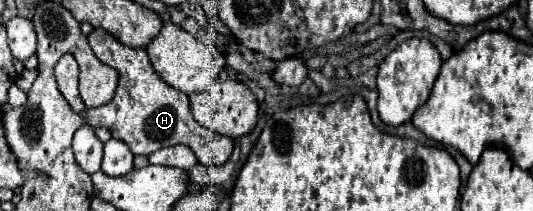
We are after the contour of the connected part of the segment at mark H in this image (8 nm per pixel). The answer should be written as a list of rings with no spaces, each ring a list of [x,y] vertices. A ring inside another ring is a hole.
[[[94,28],[88,36],[90,46],[96,54],[96,58],[108,66],[112,66],[118,76],[118,88],[114,98],[100,106],[100,108],[92,108],[86,110],[84,102],[78,94],[78,74],[76,74],[76,58],[72,54],[64,54],[54,72],[56,72],[56,82],[58,82],[58,90],[62,92],[62,96],[68,100],[70,108],[74,112],[86,112],[86,120],[90,126],[98,128],[98,126],[106,126],[112,132],[112,138],[126,142],[126,146],[132,150],[132,154],[144,154],[150,156],[152,152],[164,148],[164,146],[174,146],[174,144],[184,144],[188,148],[192,148],[192,152],[198,156],[198,162],[202,162],[204,166],[222,166],[234,148],[232,138],[216,134],[212,130],[208,130],[206,126],[200,126],[190,112],[190,102],[188,96],[182,94],[180,90],[168,86],[160,76],[156,76],[148,54],[144,48],[130,48],[124,46],[122,42],[118,42],[114,36],[110,36],[108,32]]]

